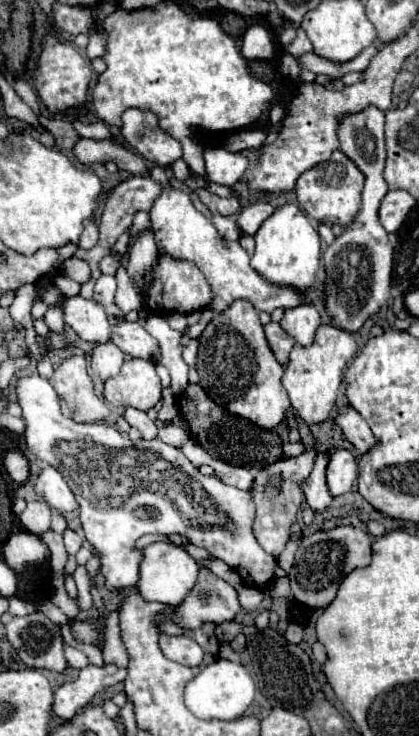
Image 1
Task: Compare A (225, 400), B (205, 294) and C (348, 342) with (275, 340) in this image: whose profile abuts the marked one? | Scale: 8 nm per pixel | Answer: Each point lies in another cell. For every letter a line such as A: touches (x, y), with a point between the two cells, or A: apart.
A: touches (270, 348)
B: apart
C: touches (289, 355)

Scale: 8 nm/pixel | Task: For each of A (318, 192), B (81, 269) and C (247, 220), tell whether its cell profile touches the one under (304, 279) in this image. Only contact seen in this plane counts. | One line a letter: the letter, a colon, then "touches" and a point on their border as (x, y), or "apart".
A: touches (306, 213)
B: apart
C: touches (263, 221)

